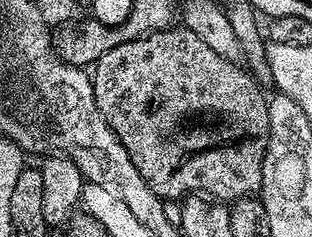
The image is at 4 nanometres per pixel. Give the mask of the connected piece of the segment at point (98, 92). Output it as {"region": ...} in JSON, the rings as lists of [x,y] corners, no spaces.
{"region":[[[173,25],[166,31],[155,31],[149,35],[143,35],[134,41],[126,41],[126,45],[114,45],[110,53],[102,53],[102,57],[94,64],[94,70],[90,75],[94,89],[94,101],[106,125],[114,129],[126,153],[130,153],[130,161],[134,161],[138,173],[142,173],[146,185],[150,185],[150,189],[158,198],[165,201],[171,201],[171,199],[180,201],[186,195],[203,193],[217,201],[235,201],[255,196],[259,192],[263,181],[263,158],[266,157],[268,143],[268,99],[260,92],[263,91],[261,84],[257,83],[247,70],[242,67],[240,69],[238,66],[240,65],[231,59],[218,57],[218,53],[214,53],[214,49],[210,49],[210,45],[206,45],[206,41],[198,37],[198,33],[188,30],[184,25]]]}

